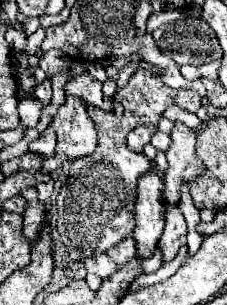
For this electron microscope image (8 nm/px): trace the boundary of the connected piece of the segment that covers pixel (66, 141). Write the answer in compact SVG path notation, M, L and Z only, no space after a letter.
M69 98L57 110L51 126L57 132L57 150L55 150L55 166L41 166L43 174L51 174L65 160L77 160L93 154L97 146L97 132L87 116L85 102L79 98Z

